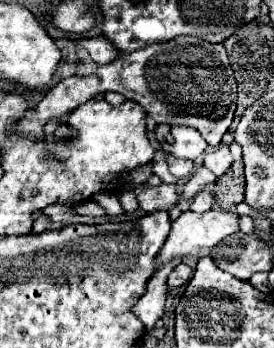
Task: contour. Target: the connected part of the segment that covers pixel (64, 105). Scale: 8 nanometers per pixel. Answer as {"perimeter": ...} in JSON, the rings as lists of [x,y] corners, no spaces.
{"perimeter":[[[178,37],[122,55],[112,63],[98,67],[94,75],[72,75],[62,79],[44,95],[38,109],[26,111],[26,115],[16,123],[16,129],[22,137],[34,141],[42,139],[42,127],[48,119],[68,117],[76,107],[96,95],[104,95],[106,91],[116,91],[130,101],[136,101],[156,123],[198,129],[210,147],[216,147],[222,141],[236,111],[236,79],[224,45],[194,43],[190,37]]]}

